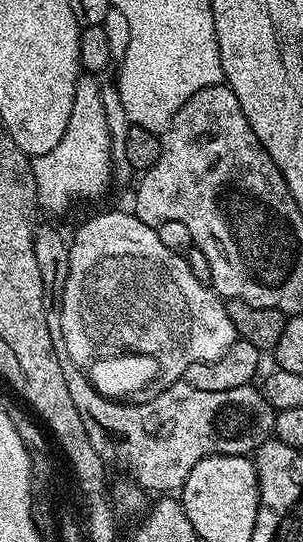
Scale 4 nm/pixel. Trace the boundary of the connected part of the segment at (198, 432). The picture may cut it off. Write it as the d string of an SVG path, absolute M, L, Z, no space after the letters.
M60 337L55 338L54 348L68 393L80 413L80 421L84 421L84 429L88 429L92 449L107 464L130 467L133 482L147 492L177 492L196 461L213 455L249 456L271 438L276 411L257 386L208 393L177 381L170 387L162 387L159 395L152 396L147 403L115 401L96 391L87 372L68 357L68 345Z

